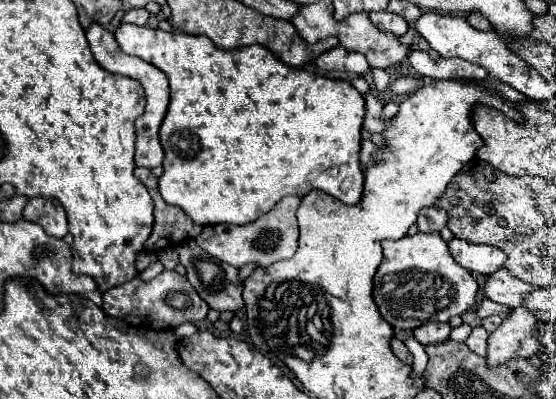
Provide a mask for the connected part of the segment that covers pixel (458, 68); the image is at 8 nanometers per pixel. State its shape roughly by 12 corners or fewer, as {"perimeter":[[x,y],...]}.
{"perimeter":[[414,49],[410,65],[428,79],[486,79],[460,59],[432,59]]}

